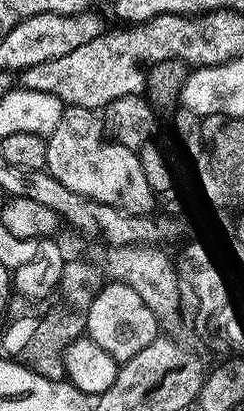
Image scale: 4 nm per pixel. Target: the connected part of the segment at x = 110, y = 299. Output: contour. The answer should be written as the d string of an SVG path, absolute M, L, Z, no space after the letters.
M108 281L96 293L93 304L90 305L87 338L94 342L117 364L122 364L134 353L142 353L146 345L150 345L158 338L158 320L144 302L132 289L124 283Z

